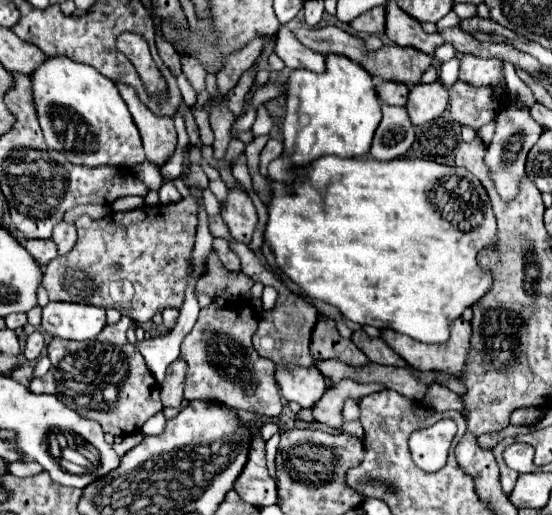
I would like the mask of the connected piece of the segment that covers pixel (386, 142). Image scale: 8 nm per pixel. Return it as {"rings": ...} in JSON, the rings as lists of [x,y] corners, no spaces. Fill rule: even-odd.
{"rings":[[[382,106],[382,122],[376,128],[372,142],[372,158],[392,160],[402,156],[414,142],[414,126],[408,118],[406,108]]]}

